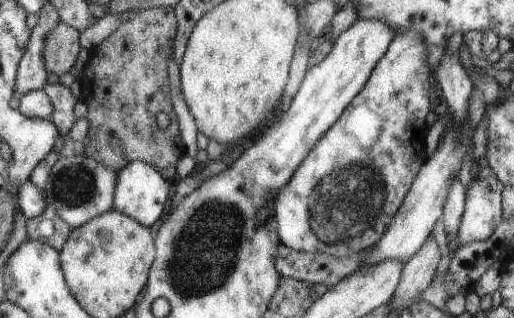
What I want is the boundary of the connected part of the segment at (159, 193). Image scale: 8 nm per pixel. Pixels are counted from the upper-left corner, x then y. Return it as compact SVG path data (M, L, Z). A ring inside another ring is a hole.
M133 160L133 163L125 164L125 167L119 171L119 179L113 196L113 210L132 217L145 228L150 227L165 210L167 196L169 196L169 183L153 166L141 160Z

